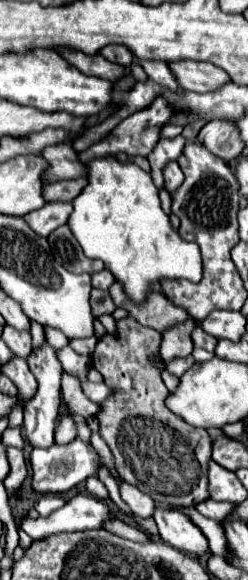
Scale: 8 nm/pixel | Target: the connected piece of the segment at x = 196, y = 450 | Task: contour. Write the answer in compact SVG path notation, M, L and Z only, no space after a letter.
M125 317L121 321L117 321L119 327L119 335L103 335L95 347L95 353L91 355L93 367L103 375L105 383L109 387L113 387L117 393L113 397L109 397L107 401L101 403L101 411L97 413L101 429L99 435L103 437L103 441L109 445L109 449L115 455L115 467L119 471L119 475L135 485L137 489L145 491L151 499L155 499L155 483L177 483L171 487L177 487L175 495L173 491L167 493L169 499L181 499L181 465L209 465L209 451L211 451L211 439L207 435L205 429L197 429L191 427L187 421L183 421L179 415L175 415L167 405L165 399L169 393L169 389L165 387L163 379L161 379L161 367L163 367L163 359L159 357L159 345L161 345L161 333L145 327L141 323L137 323L133 317Z

